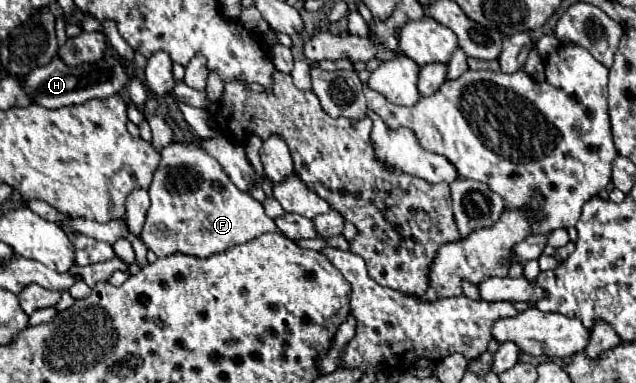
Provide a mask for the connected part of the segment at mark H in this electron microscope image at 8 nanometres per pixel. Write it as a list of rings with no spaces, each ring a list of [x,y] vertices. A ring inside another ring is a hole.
[[[106,54],[96,62],[86,62],[80,66],[68,66],[62,62],[60,56],[54,56],[52,62],[46,66],[38,66],[32,70],[24,80],[24,90],[28,96],[32,96],[34,104],[40,104],[44,108],[60,108],[60,106],[74,106],[82,104],[92,98],[108,98],[118,94],[128,84],[128,74],[118,56]]]

